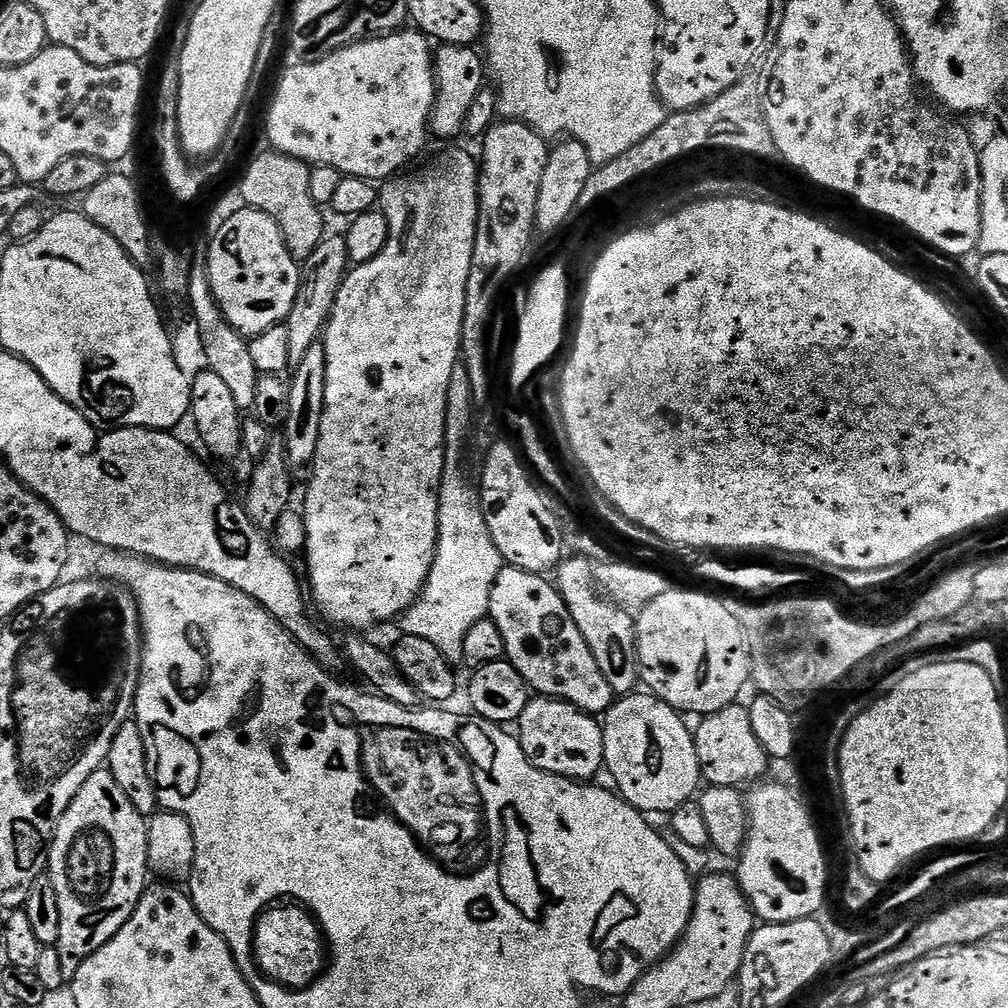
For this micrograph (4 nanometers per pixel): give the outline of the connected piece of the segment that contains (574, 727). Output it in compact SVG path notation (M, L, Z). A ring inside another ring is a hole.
M537 695L529 699L526 710L518 721L518 739L522 750L528 756L528 761L538 770L549 772L555 776L564 776L567 780L592 782L604 768L604 729L601 721L595 716L581 712L565 700L553 700L547 696Z

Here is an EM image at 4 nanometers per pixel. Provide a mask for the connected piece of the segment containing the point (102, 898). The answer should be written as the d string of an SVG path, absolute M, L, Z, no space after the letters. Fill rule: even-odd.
M104 766L86 778L82 790L78 790L66 814L62 814L57 822L56 837L48 849L46 872L54 886L54 894L58 894L59 933L54 947L58 950L58 958L62 958L65 981L71 982L78 966L82 966L90 954L102 950L102 946L106 946L106 942L110 942L114 934L126 926L145 888L149 887L148 830L145 817L132 805L114 774Z

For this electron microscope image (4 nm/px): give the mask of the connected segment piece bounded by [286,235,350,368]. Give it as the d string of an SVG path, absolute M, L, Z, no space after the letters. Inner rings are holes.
M325 237L319 244L318 250L304 262L303 278L299 288L298 298L294 308L286 321L288 325L287 337L290 338L290 366L301 364L306 356L306 350L319 341L327 320L335 308L337 292L341 288L350 268L348 257L348 242L345 237Z

